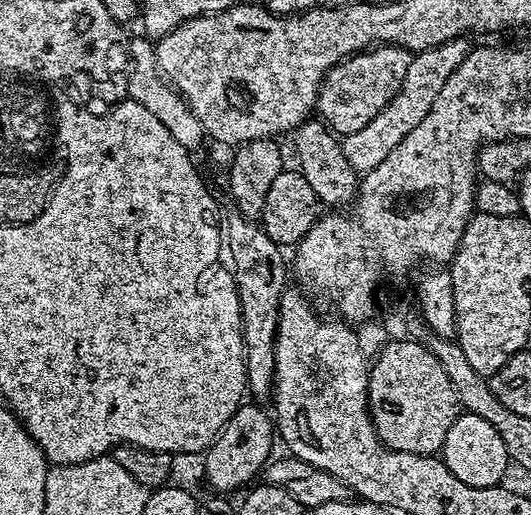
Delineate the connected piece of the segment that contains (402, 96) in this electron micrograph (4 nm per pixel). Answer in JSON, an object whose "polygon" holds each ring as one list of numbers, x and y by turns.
{"polygon":[[459,38,411,55,408,74,392,102,363,129,353,131,341,139,344,156,355,172,371,172,388,158,400,142,404,142,404,138,408,138,411,130,416,130,416,126,424,122,428,110,432,110,432,104,436,102,436,98,440,98,440,90,444,90,444,84,448,82,448,78,452,78,456,66,460,66,460,62,464,62,469,54,472,44,468,41,469,39]]}

